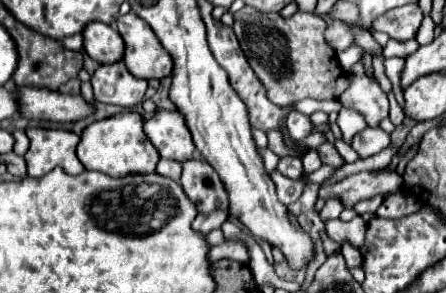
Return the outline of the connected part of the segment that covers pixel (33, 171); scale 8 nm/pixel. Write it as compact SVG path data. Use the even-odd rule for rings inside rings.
M29 127L25 129L25 133L31 141L29 151L25 153L29 177L43 177L55 167L61 167L69 175L79 175L81 171L85 171L75 155L79 135L65 129L41 127Z

